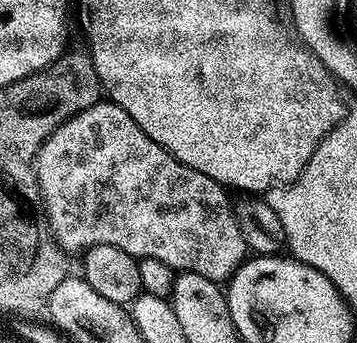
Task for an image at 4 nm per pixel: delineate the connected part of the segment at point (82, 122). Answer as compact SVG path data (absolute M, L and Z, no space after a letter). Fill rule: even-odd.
M101 99L95 105L86 107L86 111L78 111L78 115L68 118L58 126L53 133L42 143L42 147L36 152L36 181L40 184L40 197L44 201L44 215L48 219L48 228L52 231L52 236L56 238L56 244L69 254L80 253L92 249L96 245L109 245L110 247L122 247L131 257L137 259L158 259L158 263L166 263L166 267L175 269L177 274L193 273L202 275L206 279L217 283L227 282L236 273L236 270L244 264L249 256L248 244L242 239L242 231L236 222L236 211L233 202L228 202L229 190L225 186L219 185L210 175L202 175L202 171L194 171L194 167L186 167L174 155L170 155L168 149L164 149L122 107L118 107L112 101Z

